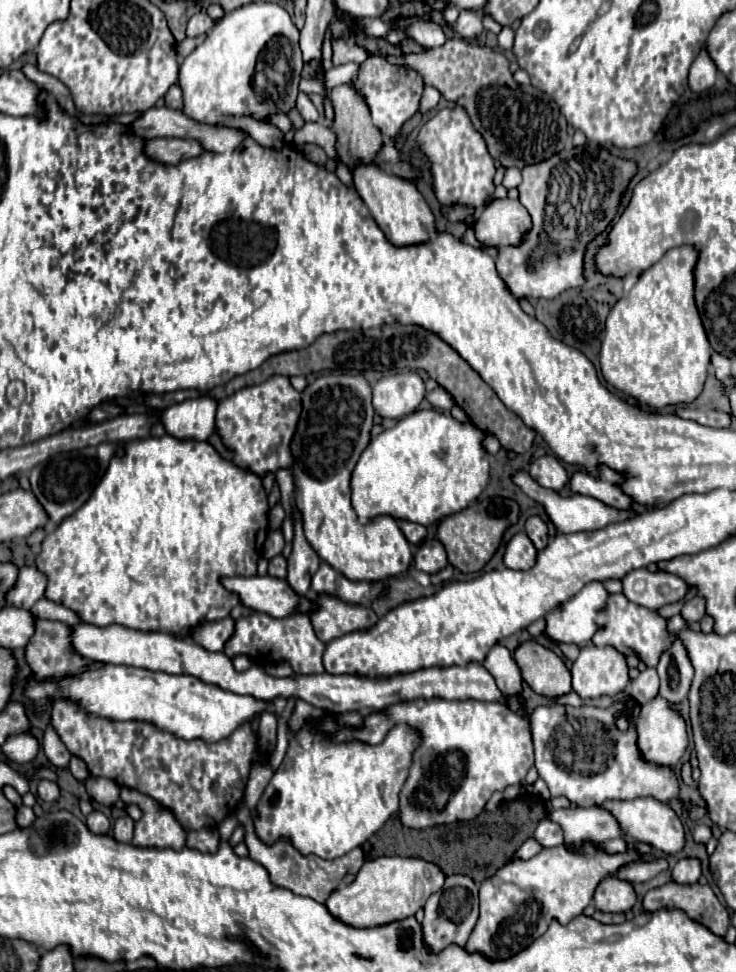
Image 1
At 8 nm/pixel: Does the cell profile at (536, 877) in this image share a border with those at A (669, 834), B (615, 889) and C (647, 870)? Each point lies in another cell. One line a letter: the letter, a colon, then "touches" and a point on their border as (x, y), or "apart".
A: touches (645, 843)
B: touches (597, 886)
C: touches (625, 864)

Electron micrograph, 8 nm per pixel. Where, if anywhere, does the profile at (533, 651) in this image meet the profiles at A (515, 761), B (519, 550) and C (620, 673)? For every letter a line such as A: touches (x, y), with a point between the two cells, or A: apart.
A: apart
B: apart
C: touches (571, 678)

